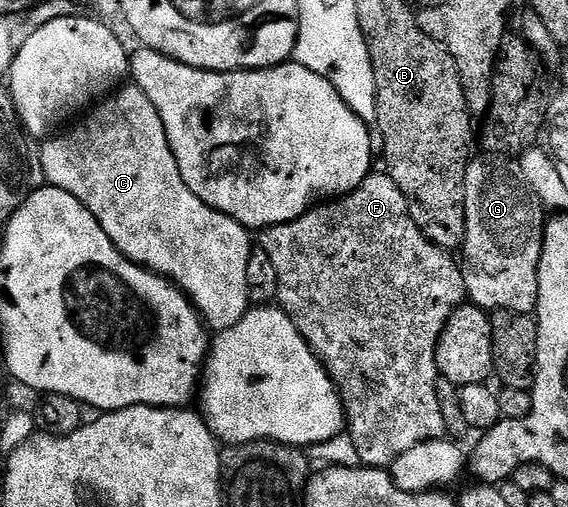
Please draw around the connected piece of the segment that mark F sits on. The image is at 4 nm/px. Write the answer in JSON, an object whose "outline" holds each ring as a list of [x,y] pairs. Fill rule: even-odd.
{"outline":[[[373,172],[368,175],[368,179],[359,186],[356,190],[353,190],[351,194],[345,194],[335,200],[325,201],[323,204],[317,204],[312,209],[307,210],[301,218],[295,218],[292,222],[286,224],[278,224],[277,226],[269,226],[258,234],[258,246],[259,249],[266,252],[266,256],[270,256],[270,260],[274,264],[275,270],[278,271],[278,306],[279,309],[283,310],[288,318],[296,325],[298,332],[305,340],[308,341],[308,346],[315,352],[316,357],[320,359],[325,370],[332,375],[332,383],[336,385],[336,391],[340,393],[340,400],[344,404],[344,417],[346,419],[346,430],[350,435],[352,433],[352,446],[356,449],[356,454],[361,458],[359,461],[368,468],[388,468],[391,467],[392,463],[398,460],[398,456],[402,456],[402,452],[410,452],[410,448],[414,448],[418,444],[423,442],[434,442],[445,437],[446,431],[444,429],[444,417],[442,416],[442,408],[438,404],[438,392],[436,391],[436,379],[438,377],[438,371],[436,368],[436,345],[438,340],[442,336],[444,331],[444,325],[448,323],[448,318],[453,312],[460,306],[465,305],[466,299],[468,298],[468,289],[464,283],[464,271],[461,263],[456,262],[449,251],[444,250],[441,246],[434,245],[429,238],[423,234],[420,230],[420,226],[412,219],[412,208],[408,201],[407,196],[404,195],[404,191],[398,188],[398,184],[394,179],[391,178],[387,172]]]}

